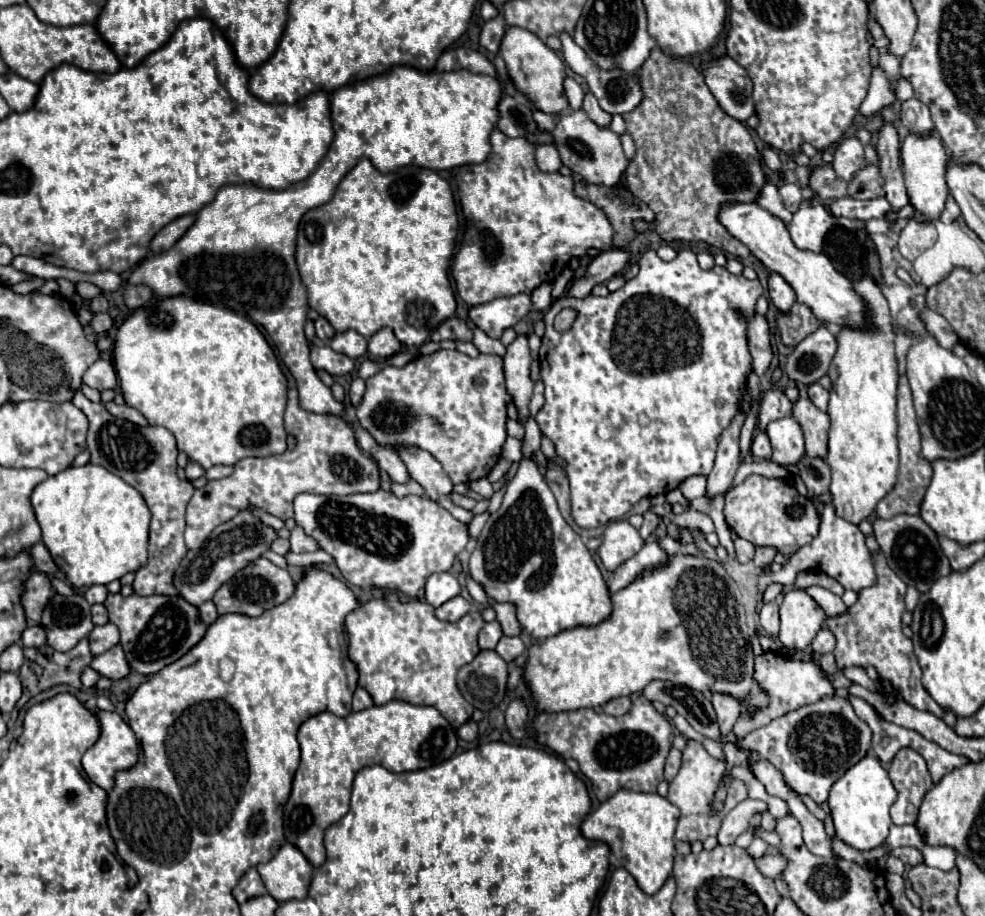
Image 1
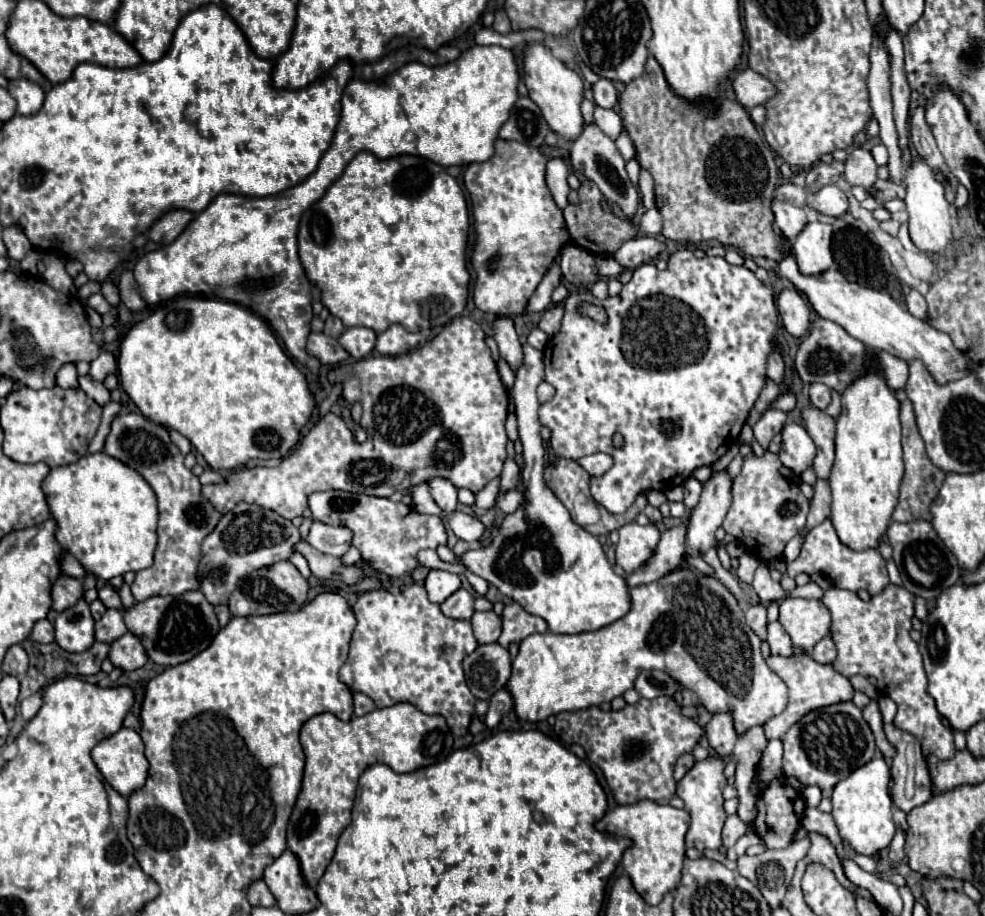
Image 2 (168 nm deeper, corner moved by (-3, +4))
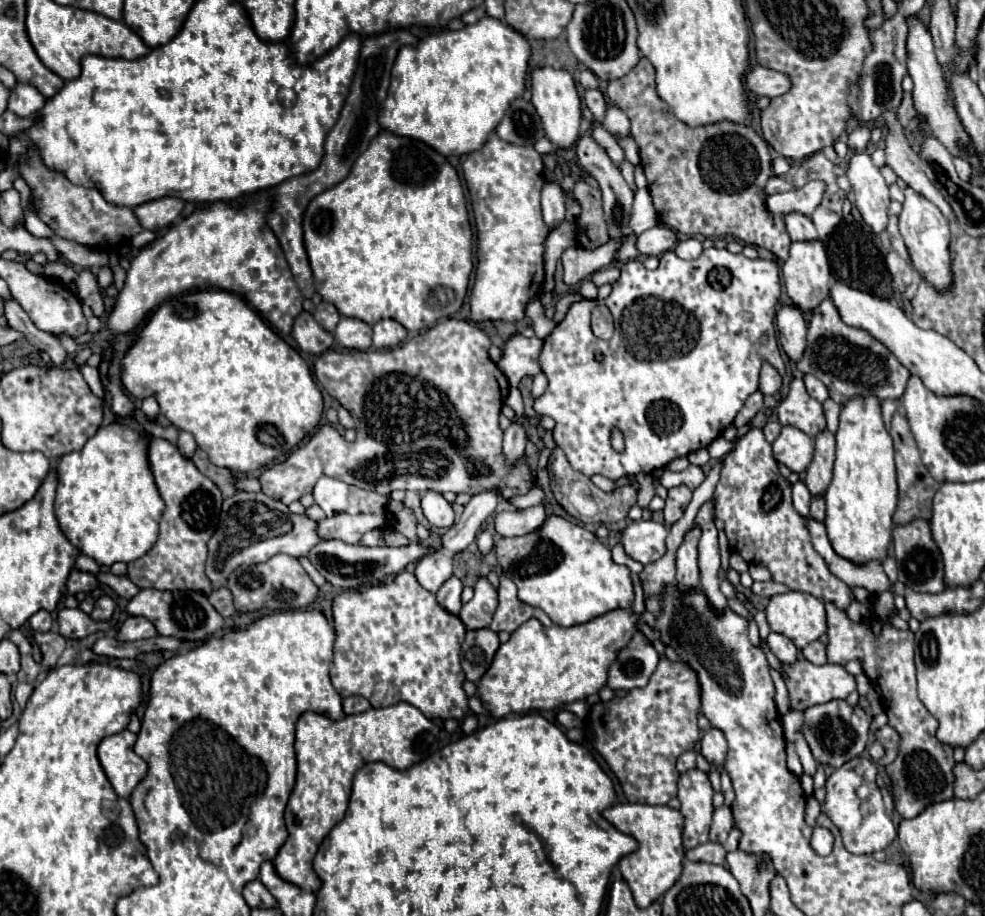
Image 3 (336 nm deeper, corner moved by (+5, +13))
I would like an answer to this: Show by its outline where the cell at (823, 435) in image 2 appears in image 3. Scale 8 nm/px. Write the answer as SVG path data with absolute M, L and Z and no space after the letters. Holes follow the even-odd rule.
M822 431L814 439L814 445L816 445L816 451L814 451L814 459L806 471L808 473L806 487L812 497L822 497L832 481L836 441L834 441L834 435L830 435L828 431Z

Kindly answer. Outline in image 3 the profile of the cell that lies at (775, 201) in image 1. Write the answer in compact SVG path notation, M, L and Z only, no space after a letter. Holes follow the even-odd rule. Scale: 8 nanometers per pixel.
M792 213L792 215L786 215L784 221L792 241L822 241L814 223L808 217L800 213Z

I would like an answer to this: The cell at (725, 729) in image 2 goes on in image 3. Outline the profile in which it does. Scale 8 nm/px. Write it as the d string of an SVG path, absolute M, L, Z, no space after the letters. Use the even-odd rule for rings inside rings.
M708 729L700 741L700 753L704 755L704 759L714 767L722 767L726 751L728 751L728 741L724 739L724 733Z

